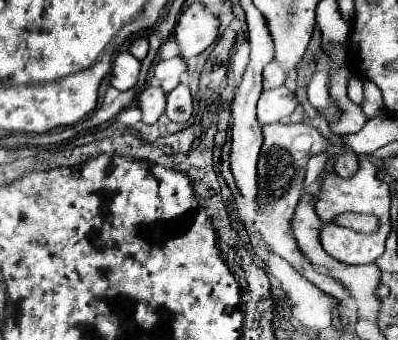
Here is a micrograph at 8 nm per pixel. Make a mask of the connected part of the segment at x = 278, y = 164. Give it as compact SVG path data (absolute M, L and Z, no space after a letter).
M268 124L268 126L264 126L264 144L262 144L260 158L258 158L258 198L256 198L258 216L256 216L256 228L260 230L260 234L264 236L266 244L272 248L274 254L288 260L298 274L302 274L306 280L316 284L320 290L324 290L326 294L342 300L342 298L350 298L350 292L344 286L340 286L338 282L334 282L330 276L320 274L314 268L314 264L310 264L308 258L304 258L304 254L298 250L296 238L290 232L292 230L290 222L292 222L294 210L296 210L296 206L302 198L302 184L304 184L306 164L308 164L310 156L322 154L330 146L332 146L332 142L328 138L324 138L310 124Z

